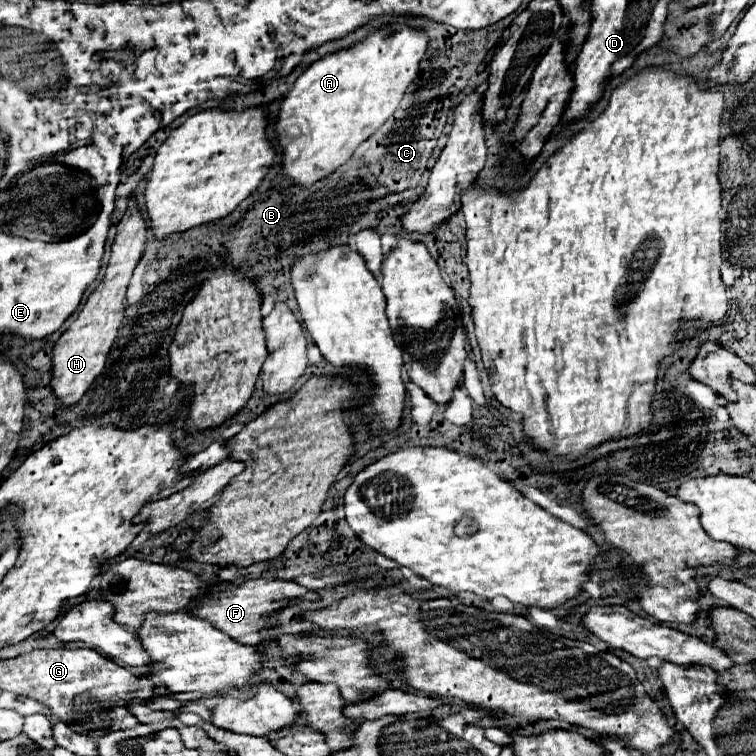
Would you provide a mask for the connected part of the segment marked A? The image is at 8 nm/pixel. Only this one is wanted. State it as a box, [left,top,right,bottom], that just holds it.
[277,25,429,185]

